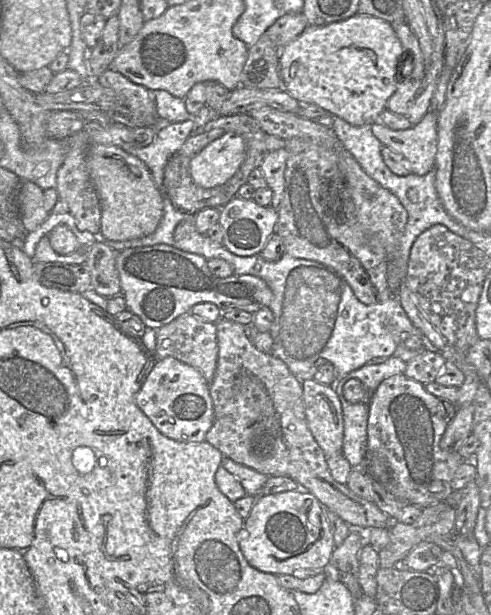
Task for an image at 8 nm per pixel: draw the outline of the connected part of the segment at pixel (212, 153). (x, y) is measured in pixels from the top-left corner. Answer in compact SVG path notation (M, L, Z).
M226 132L190 159L193 182L203 188L225 184L245 159L245 142L234 132Z

